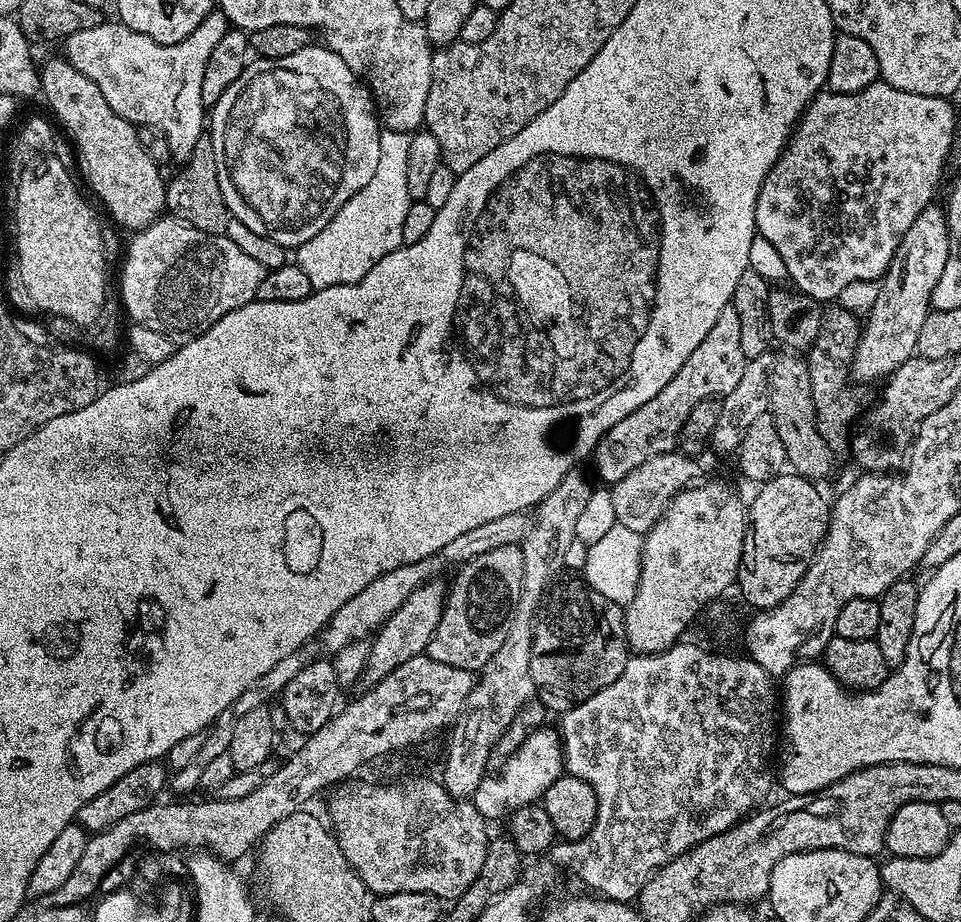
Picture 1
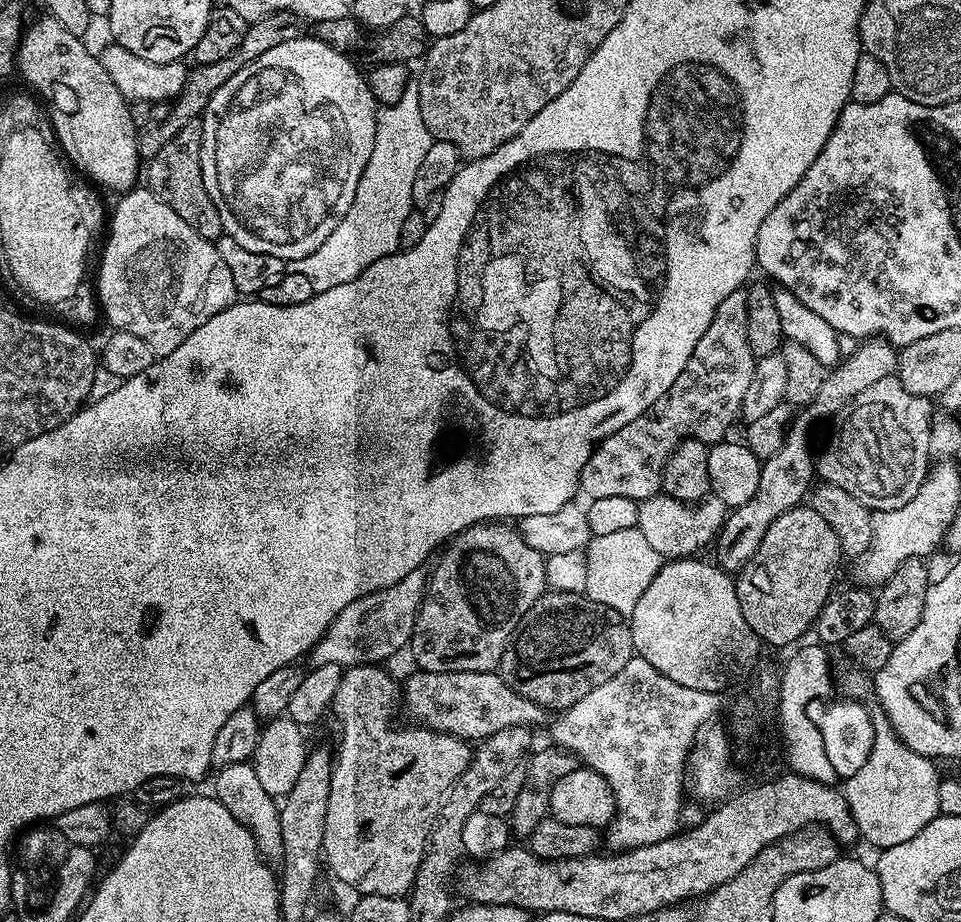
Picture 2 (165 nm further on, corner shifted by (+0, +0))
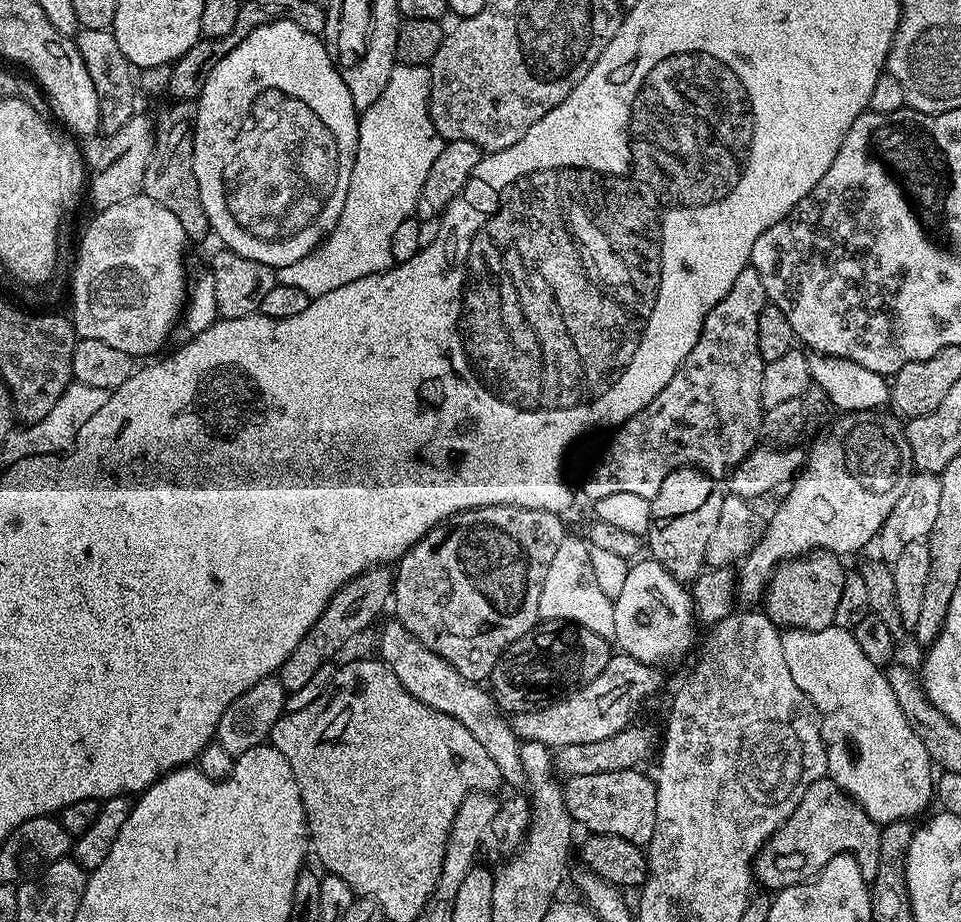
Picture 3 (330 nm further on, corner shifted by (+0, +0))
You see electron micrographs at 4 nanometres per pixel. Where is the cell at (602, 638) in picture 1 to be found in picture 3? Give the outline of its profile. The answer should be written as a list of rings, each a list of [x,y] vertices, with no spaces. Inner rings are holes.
[[[548,622],[537,626],[515,640],[500,655],[500,661],[492,667],[492,699],[508,714],[535,712],[544,708],[553,700],[559,700],[575,688],[581,688],[586,682],[598,678],[598,674],[606,670],[606,662],[614,654],[613,649],[608,649],[608,644],[607,639],[574,624]]]

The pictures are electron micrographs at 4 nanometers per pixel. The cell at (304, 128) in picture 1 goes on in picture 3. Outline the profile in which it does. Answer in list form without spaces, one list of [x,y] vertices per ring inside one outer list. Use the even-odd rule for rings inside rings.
[[[275,20],[266,26],[258,26],[206,78],[206,86],[195,101],[196,118],[192,141],[194,142],[194,178],[198,178],[198,194],[202,194],[202,206],[206,210],[209,229],[221,240],[223,247],[229,252],[242,254],[242,258],[254,258],[254,262],[262,262],[266,266],[279,270],[282,266],[290,266],[290,262],[298,262],[306,254],[310,254],[320,245],[321,240],[334,230],[338,218],[342,214],[342,205],[346,203],[346,190],[350,190],[350,170],[354,170],[354,158],[358,146],[358,110],[354,106],[354,98],[350,98],[350,90],[346,90],[346,82],[342,82],[340,72],[333,64],[324,41],[320,36],[306,34],[302,26],[289,20]]]

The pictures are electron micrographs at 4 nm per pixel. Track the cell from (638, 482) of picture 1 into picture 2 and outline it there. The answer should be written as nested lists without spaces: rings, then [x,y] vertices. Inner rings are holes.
[[[667,494],[651,496],[649,500],[639,501],[637,530],[656,550],[660,556],[668,560],[692,558],[697,555],[699,548],[704,548],[713,543],[720,535],[720,528],[724,519],[728,517],[729,507],[724,505],[721,498],[708,494],[696,503],[685,503],[676,500]]]

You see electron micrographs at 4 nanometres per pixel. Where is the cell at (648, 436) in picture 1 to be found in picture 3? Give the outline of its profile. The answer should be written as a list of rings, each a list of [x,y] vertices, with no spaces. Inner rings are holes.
[[[750,266],[744,268],[742,274],[734,278],[730,294],[726,294],[710,314],[706,314],[702,334],[698,342],[694,342],[694,350],[686,354],[682,366],[674,378],[670,378],[662,394],[609,435],[613,436],[609,438],[600,461],[584,480],[584,492],[589,501],[595,502],[609,494],[639,494],[652,501],[666,476],[674,470],[694,467],[708,476],[724,478],[753,452],[762,436],[760,424],[766,411],[762,406],[762,370],[765,363],[762,354],[758,354],[758,314],[762,314],[767,303],[768,295],[762,286],[762,278],[758,278],[758,270]]]

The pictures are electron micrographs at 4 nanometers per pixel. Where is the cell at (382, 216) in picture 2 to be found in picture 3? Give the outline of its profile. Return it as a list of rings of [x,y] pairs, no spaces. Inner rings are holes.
[[[397,63],[393,67],[390,82],[386,82],[386,90],[382,90],[382,98],[359,113],[358,146],[354,170],[350,170],[350,190],[346,190],[346,203],[342,205],[342,214],[334,230],[321,240],[313,252],[298,258],[298,262],[290,262],[290,266],[282,266],[278,270],[279,283],[298,286],[298,290],[306,290],[311,298],[330,294],[330,290],[338,290],[338,286],[346,286],[346,282],[354,282],[392,267],[390,237],[402,221],[415,213],[416,203],[422,194],[422,182],[426,182],[426,174],[430,174],[434,158],[442,154],[446,143],[438,130],[434,130],[434,122],[430,118],[428,88],[431,84],[429,69],[423,64]]]

